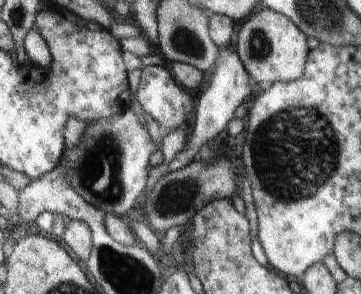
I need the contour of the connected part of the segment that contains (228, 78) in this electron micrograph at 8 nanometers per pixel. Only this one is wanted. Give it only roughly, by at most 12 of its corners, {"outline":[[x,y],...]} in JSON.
{"outline":[[218,47],[209,88],[197,99],[177,171],[215,139],[249,95],[233,47]]}

